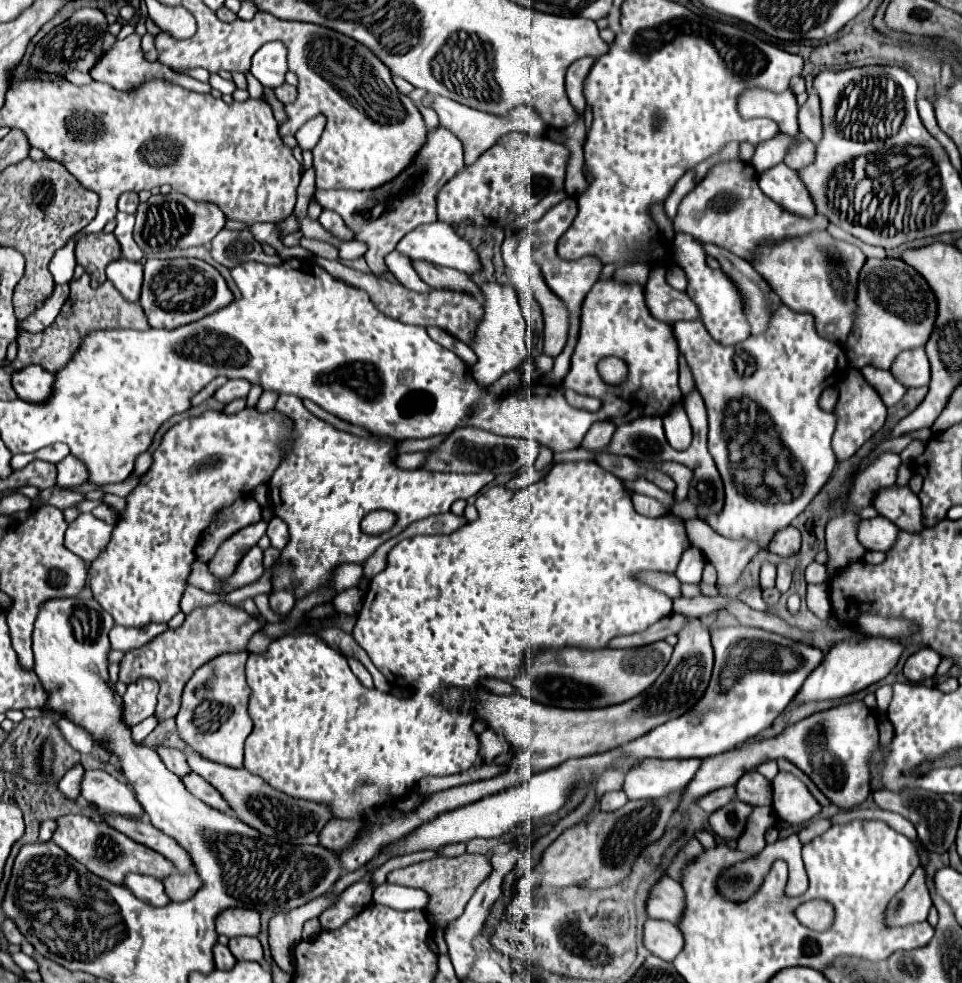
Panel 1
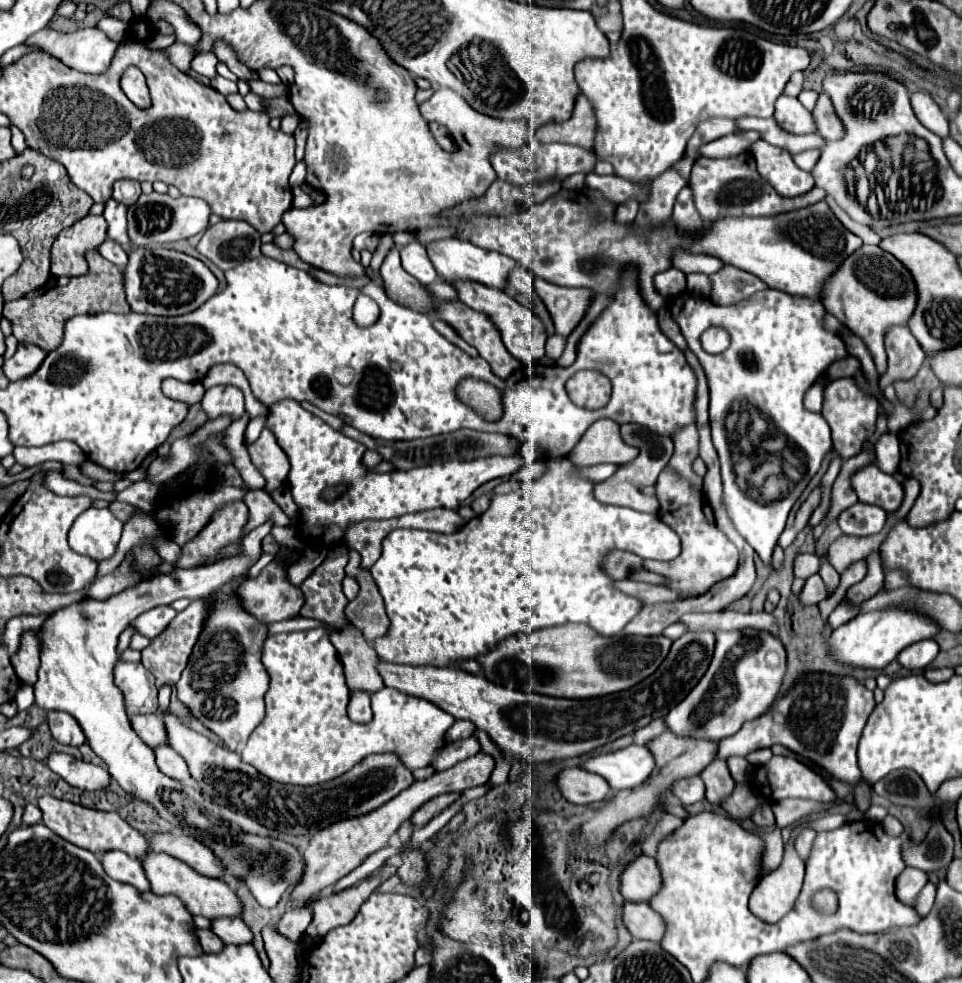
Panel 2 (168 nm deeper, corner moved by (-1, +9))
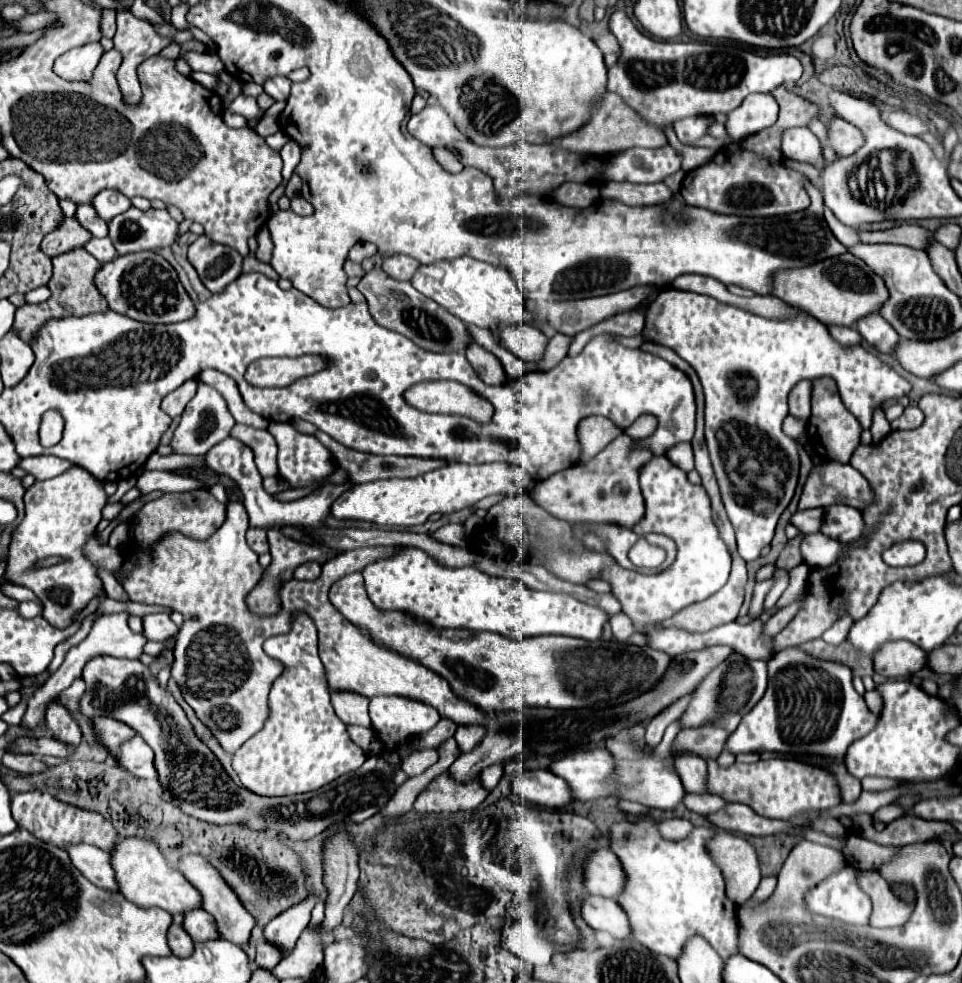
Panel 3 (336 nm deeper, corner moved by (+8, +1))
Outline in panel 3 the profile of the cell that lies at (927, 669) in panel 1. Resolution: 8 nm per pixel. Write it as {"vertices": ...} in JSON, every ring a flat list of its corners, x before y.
{"vertices":[[891,641,875,657,875,671,885,677,907,677,925,667,927,653,909,641]]}

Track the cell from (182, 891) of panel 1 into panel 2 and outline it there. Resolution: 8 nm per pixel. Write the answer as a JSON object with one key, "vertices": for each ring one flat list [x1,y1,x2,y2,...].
{"vertices":[[150,849,146,853,146,857,142,859,142,867,146,871,146,877,150,877,150,891,154,895,176,895,178,899,182,899,184,907,192,915,202,915,206,919,240,915,240,899,224,881,204,877,204,875,196,873,192,867,188,867,186,863,182,863,180,859,174,859,170,855,162,855,162,853,154,853]]}

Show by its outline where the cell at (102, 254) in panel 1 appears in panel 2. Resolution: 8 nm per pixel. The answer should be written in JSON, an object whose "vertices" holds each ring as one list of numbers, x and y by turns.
{"vertices":[[86,215,72,227,60,231,50,249,50,271,54,277,78,277,86,273,84,253,106,239,106,219]]}

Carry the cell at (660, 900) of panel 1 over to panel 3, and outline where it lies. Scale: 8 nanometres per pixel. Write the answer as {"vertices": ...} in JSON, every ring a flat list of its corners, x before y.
{"vertices":[[599,849,589,855,585,865,585,887,591,895,617,899,625,887,627,875,613,851]]}

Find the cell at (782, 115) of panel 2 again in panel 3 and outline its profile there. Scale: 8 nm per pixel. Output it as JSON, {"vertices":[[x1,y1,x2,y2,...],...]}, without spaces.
{"vertices":[[793,127,781,135,781,151,789,159,805,161,815,167,823,167,819,139,807,127]]}

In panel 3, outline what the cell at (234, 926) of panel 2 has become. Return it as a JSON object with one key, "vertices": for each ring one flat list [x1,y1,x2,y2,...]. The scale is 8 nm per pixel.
{"vertices":[[189,911,189,915,185,915,183,927,195,943,221,939,221,935,217,931,217,925,215,925,215,919,207,911]]}

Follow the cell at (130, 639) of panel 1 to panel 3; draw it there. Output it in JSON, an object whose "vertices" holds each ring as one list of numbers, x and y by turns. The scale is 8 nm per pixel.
{"vertices":[[153,613,153,615,143,617,143,635,149,641,165,641,177,631,179,627,169,619,167,613]]}

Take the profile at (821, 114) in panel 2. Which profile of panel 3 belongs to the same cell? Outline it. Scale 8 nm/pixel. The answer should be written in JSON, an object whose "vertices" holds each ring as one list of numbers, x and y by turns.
{"vertices":[[831,117,827,125,827,143,835,149,837,155,851,155,861,147,863,139,857,127,853,127,851,123,845,123,839,117]]}

